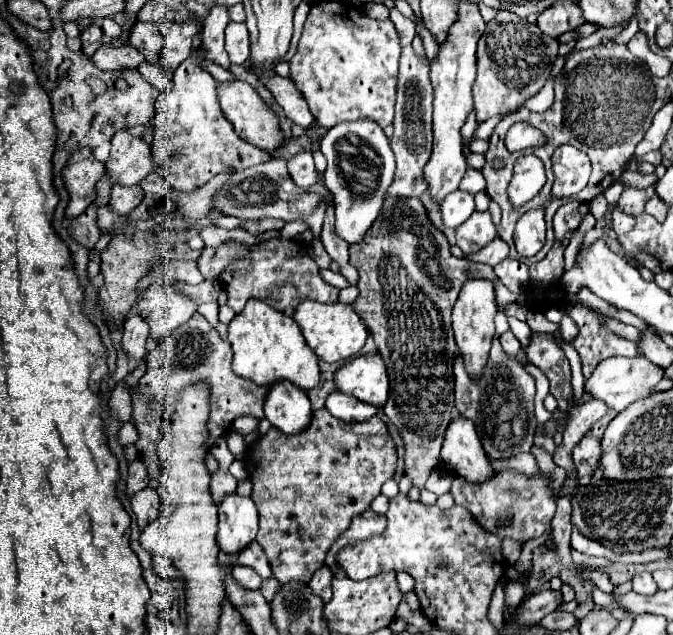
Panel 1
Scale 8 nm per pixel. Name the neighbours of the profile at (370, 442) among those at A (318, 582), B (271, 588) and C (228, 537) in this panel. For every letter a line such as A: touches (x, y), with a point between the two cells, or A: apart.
A: touches (314, 572)
B: touches (277, 580)
C: touches (257, 516)

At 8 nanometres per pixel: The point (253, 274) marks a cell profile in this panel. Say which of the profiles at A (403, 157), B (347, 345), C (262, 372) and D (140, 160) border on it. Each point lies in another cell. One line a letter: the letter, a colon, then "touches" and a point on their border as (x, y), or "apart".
A: apart
B: touches (315, 301)
C: touches (262, 301)
D: apart

